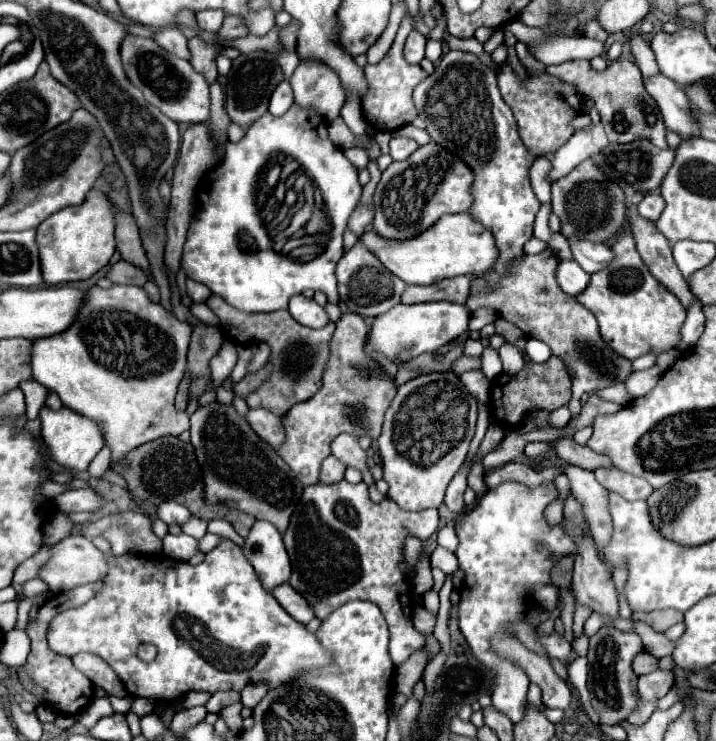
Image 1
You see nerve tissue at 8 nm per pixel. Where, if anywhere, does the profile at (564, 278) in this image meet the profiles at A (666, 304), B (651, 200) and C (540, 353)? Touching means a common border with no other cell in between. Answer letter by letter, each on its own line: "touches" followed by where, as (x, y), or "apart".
A: touches (585, 286)
B: apart
C: apart

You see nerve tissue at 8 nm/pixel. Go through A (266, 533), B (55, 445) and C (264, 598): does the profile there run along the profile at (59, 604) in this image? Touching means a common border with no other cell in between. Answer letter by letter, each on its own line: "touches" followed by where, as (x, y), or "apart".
A: apart
B: apart
C: touches (62, 611)

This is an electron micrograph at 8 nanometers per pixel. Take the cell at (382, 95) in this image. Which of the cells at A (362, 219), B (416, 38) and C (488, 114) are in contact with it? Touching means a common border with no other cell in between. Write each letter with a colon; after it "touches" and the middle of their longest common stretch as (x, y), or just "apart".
A: apart
B: touches (403, 52)
C: touches (413, 92)

